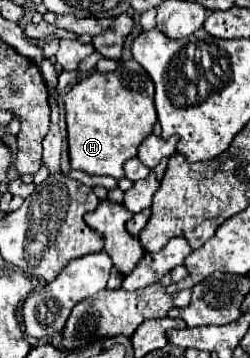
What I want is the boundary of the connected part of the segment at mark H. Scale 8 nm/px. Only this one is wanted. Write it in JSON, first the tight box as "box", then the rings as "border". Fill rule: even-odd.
{"box":[64,60,156,178],"border":[[[136,60],[120,62],[120,68],[114,72],[94,72],[74,84],[70,92],[64,96],[66,106],[66,124],[68,124],[68,148],[70,148],[70,164],[76,170],[84,170],[96,176],[112,176],[122,178],[122,166],[126,160],[134,158],[140,142],[152,134],[156,124],[154,110],[154,84],[148,72]]]}

